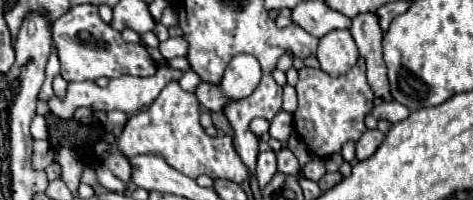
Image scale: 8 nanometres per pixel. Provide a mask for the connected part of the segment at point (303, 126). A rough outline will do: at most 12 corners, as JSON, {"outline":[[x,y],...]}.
{"outline":[[366,63],[333,78],[304,67],[294,129],[316,157],[366,131]]}

